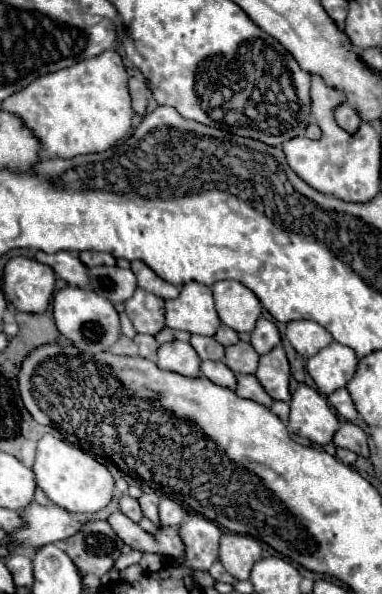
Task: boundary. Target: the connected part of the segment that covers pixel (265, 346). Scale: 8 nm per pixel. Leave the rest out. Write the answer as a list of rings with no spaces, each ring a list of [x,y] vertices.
[[[261,317],[255,331],[251,333],[251,345],[255,347],[255,351],[259,355],[265,355],[269,353],[273,347],[277,347],[281,343],[281,335],[279,335],[279,329],[273,321]]]

